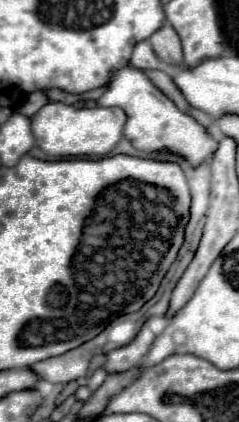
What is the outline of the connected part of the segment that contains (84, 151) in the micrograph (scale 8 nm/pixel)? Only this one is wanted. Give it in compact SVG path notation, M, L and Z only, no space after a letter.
M48 103L32 117L36 145L50 157L106 157L124 137L126 113L120 107L74 109L62 103Z

